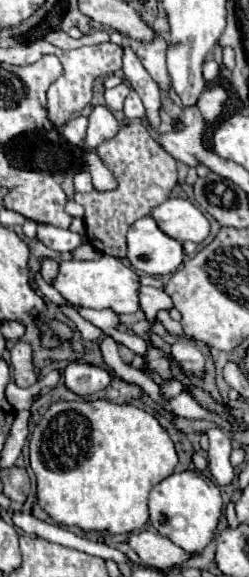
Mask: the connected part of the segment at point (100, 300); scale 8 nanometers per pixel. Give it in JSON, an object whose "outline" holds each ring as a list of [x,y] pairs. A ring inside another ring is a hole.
{"outline":[[[102,256],[98,260],[64,260],[60,262],[60,272],[54,280],[54,288],[68,302],[94,310],[112,308],[116,314],[134,314],[140,310],[140,286],[138,274],[112,256]]]}

